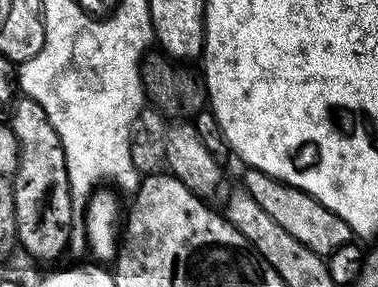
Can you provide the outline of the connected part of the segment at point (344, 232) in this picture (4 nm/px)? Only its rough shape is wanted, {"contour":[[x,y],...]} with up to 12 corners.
{"contour":[[246,167],[251,194],[295,242],[324,258],[354,239],[311,194]]}

